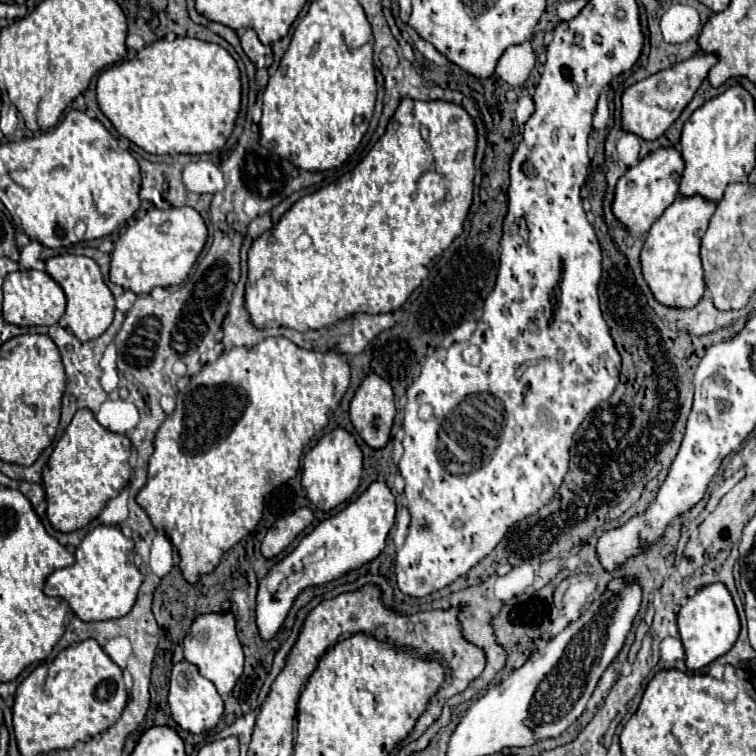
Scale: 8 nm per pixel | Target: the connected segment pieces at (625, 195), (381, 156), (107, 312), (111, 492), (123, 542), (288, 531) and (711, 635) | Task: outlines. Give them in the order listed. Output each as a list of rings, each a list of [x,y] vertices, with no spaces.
[[[676,148],[654,150],[636,166],[628,168],[624,176],[618,178],[614,200],[612,200],[612,214],[630,232],[646,234],[652,228],[652,224],[664,214],[664,210],[676,200],[682,170],[684,170],[684,162],[682,156],[676,152]]]
[[[404,100],[394,112],[394,116],[390,118],[386,134],[374,144],[368,156],[352,170],[350,178],[338,180],[334,184],[320,188],[314,194],[300,198],[290,210],[282,214],[282,218],[276,222],[272,230],[266,230],[252,242],[248,250],[248,280],[244,290],[244,308],[248,312],[250,324],[260,330],[284,326],[304,334],[310,330],[326,328],[352,314],[388,314],[398,310],[408,300],[408,296],[422,284],[422,280],[427,278],[430,268],[435,265],[434,258],[440,256],[452,244],[452,240],[462,234],[464,218],[472,204],[474,152],[476,152],[476,128],[472,118],[468,118],[468,114],[462,110],[462,106],[456,106],[452,102],[440,102],[440,100],[434,100],[434,102]]]
[[[64,254],[64,256],[54,256],[46,260],[46,272],[54,278],[54,282],[60,284],[60,288],[66,294],[68,306],[66,306],[64,322],[68,330],[82,342],[98,338],[114,318],[114,296],[110,288],[104,284],[98,264],[86,256]]]
[[[78,410],[58,440],[48,466],[42,472],[42,486],[48,502],[48,520],[58,532],[74,532],[92,522],[108,500],[128,484],[130,440],[100,426],[90,410]]]
[[[96,526],[76,548],[76,562],[68,568],[54,570],[44,586],[46,596],[64,598],[82,622],[104,622],[122,618],[134,606],[138,588],[144,576],[134,566],[134,542],[128,540],[116,526]]]
[[[300,508],[300,510],[292,512],[290,516],[276,520],[262,540],[262,554],[266,558],[280,554],[312,522],[312,518],[314,516],[312,516],[310,508]]]
[[[722,582],[708,584],[700,588],[678,612],[678,628],[680,628],[680,638],[686,650],[686,668],[688,670],[700,670],[726,654],[738,634],[740,634],[740,618],[732,600],[730,590]]]

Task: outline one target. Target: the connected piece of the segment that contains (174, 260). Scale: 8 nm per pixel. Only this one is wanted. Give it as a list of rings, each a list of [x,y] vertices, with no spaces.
[[[182,206],[182,208],[170,208],[166,212],[162,210],[148,210],[144,218],[138,218],[132,226],[128,226],[128,230],[124,234],[120,234],[120,238],[114,244],[112,250],[112,262],[110,262],[110,282],[122,286],[124,290],[132,290],[134,294],[148,294],[152,288],[166,288],[166,286],[176,286],[182,284],[188,276],[188,272],[192,270],[198,254],[202,252],[204,244],[206,244],[206,224],[202,220],[202,216],[190,208],[190,206]]]

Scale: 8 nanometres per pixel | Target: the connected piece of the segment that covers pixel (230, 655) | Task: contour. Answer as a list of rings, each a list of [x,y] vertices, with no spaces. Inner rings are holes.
[[[216,612],[216,614],[198,616],[192,622],[192,626],[184,638],[184,658],[188,662],[196,664],[200,674],[204,678],[208,678],[210,682],[214,682],[214,686],[220,694],[232,692],[236,680],[242,674],[242,664],[244,664],[244,654],[242,654],[242,646],[240,646],[238,634],[236,634],[234,614],[232,612]]]

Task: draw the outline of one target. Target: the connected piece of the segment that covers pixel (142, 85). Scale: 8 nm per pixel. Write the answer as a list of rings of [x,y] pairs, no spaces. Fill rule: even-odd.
[[[176,38],[172,42],[168,40],[156,40],[154,44],[142,48],[132,60],[120,62],[110,66],[108,70],[104,70],[98,76],[98,86],[96,86],[96,96],[98,96],[98,106],[104,112],[104,116],[114,124],[114,128],[126,136],[130,142],[134,142],[136,146],[140,146],[142,150],[146,150],[148,154],[204,154],[204,152],[214,152],[218,148],[222,148],[228,140],[228,136],[234,130],[236,124],[236,116],[240,112],[240,96],[242,96],[242,86],[240,86],[240,70],[236,66],[236,60],[218,44],[210,44],[210,42],[202,42],[196,38]]]

